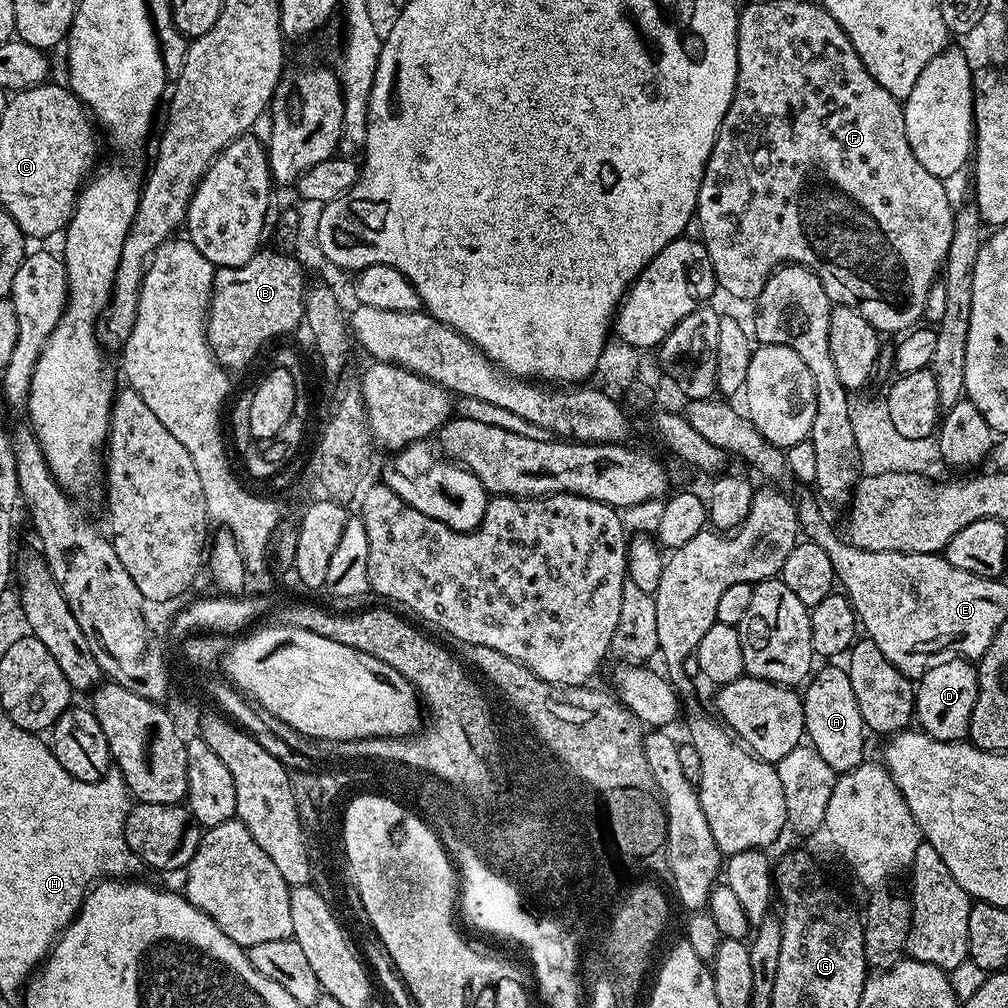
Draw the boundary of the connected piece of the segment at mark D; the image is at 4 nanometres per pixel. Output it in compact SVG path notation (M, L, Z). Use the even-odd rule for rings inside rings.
M948 658L936 662L919 677L916 689L915 719L919 727L935 740L960 742L968 735L970 716L974 714L974 702L978 698L977 665L963 658Z

